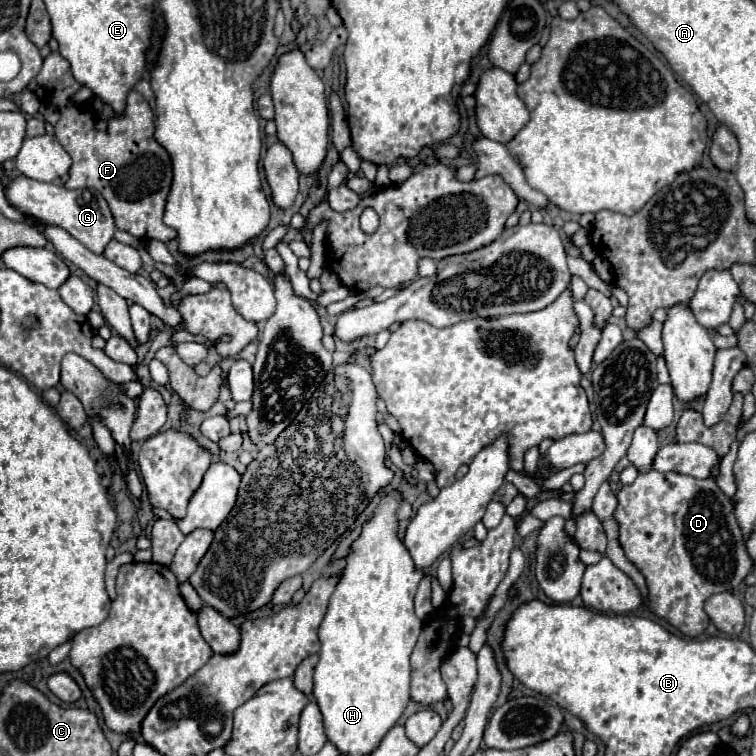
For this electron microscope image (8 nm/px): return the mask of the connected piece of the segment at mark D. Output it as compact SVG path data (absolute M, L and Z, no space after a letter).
M656 469L640 473L632 485L624 485L620 489L614 519L618 523L620 547L624 549L628 561L632 561L646 579L650 611L656 617L666 619L688 637L702 635L710 623L704 613L704 601L714 593L732 591L752 569L752 559L746 551L742 531L734 517L734 505L720 491L714 479L696 479L692 475L674 471L660 473Z

